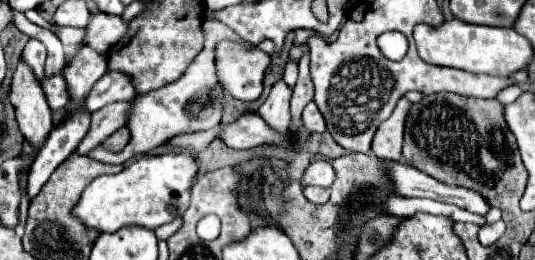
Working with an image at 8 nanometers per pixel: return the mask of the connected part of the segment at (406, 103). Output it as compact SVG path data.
M403 97L393 115L381 123L381 127L377 129L375 137L373 137L373 145L371 151L381 157L381 159L389 159L389 161L397 161L401 159L401 147L403 147L403 131L405 131L405 119L409 113L411 101L407 97Z

